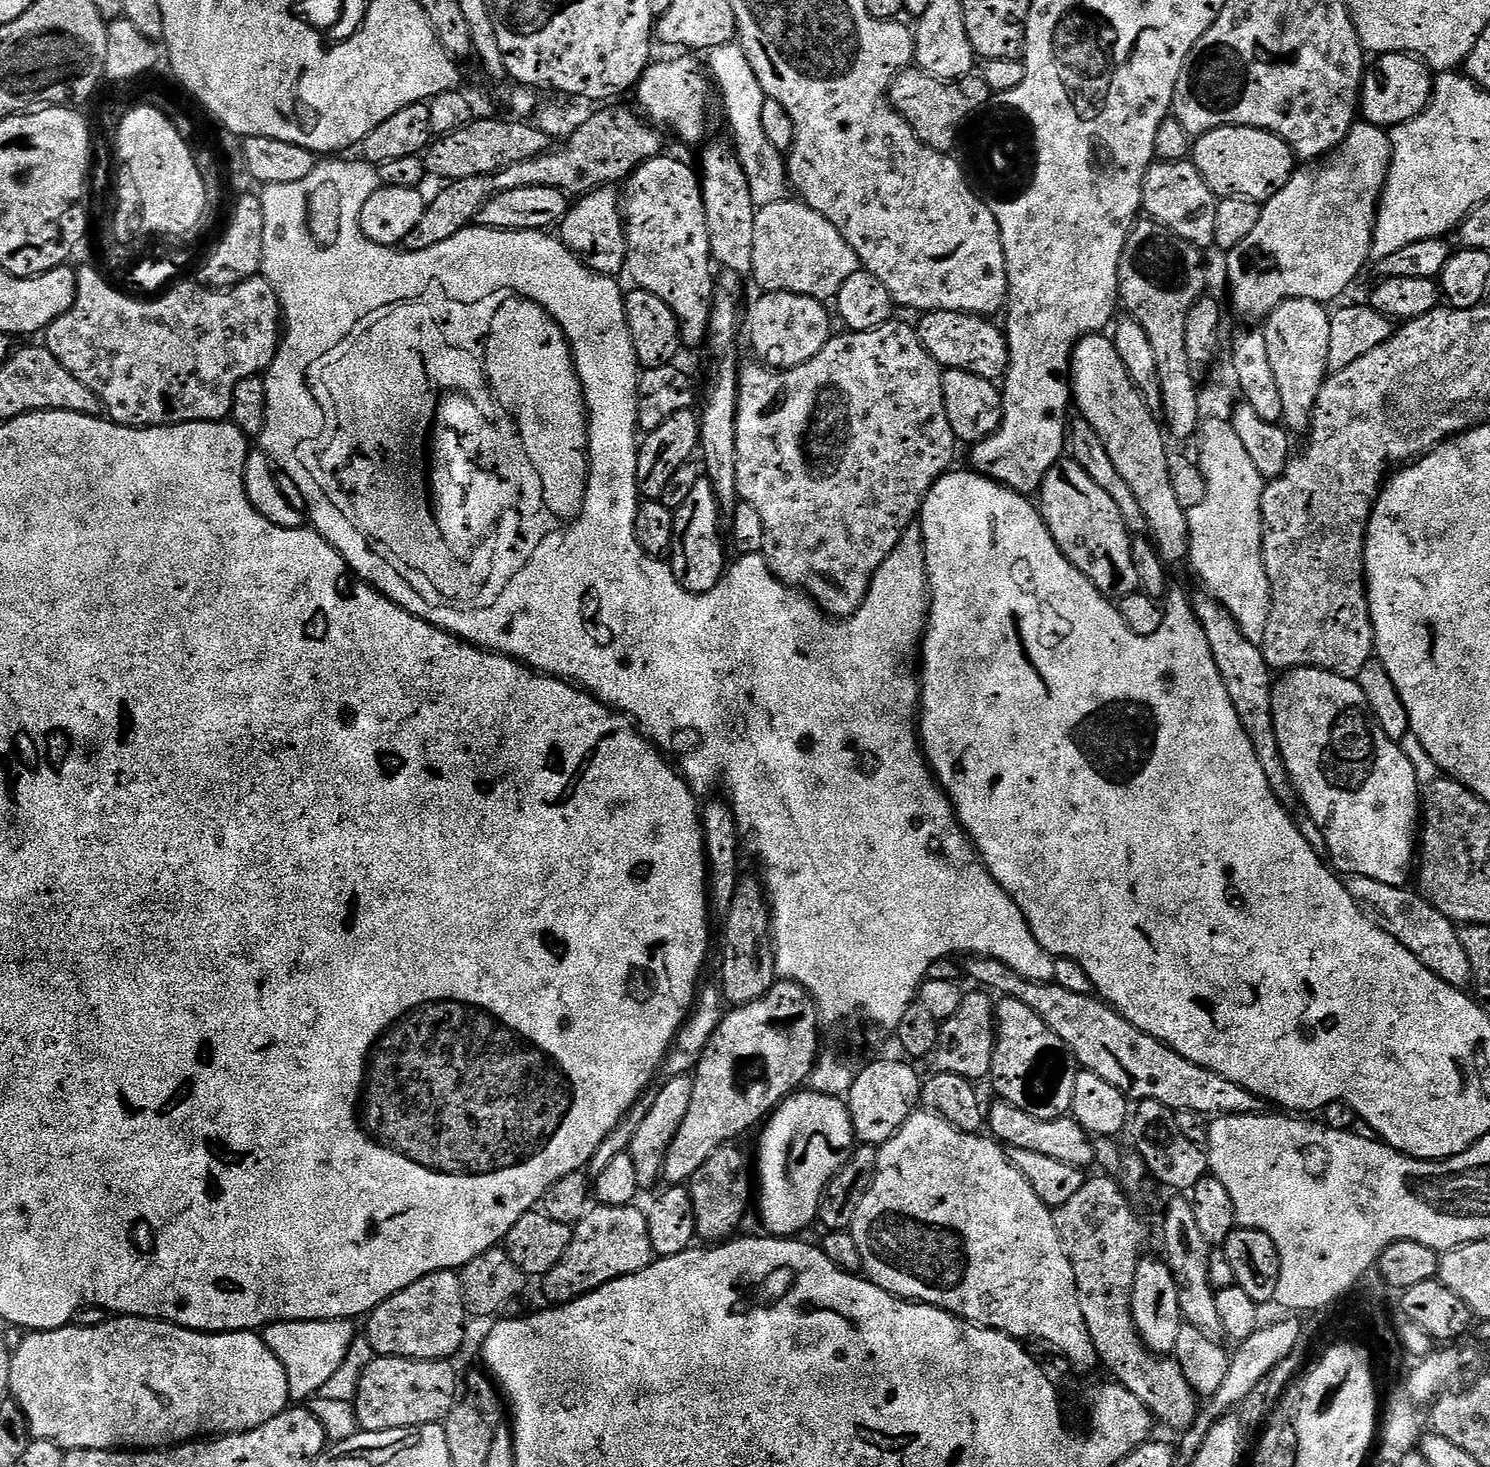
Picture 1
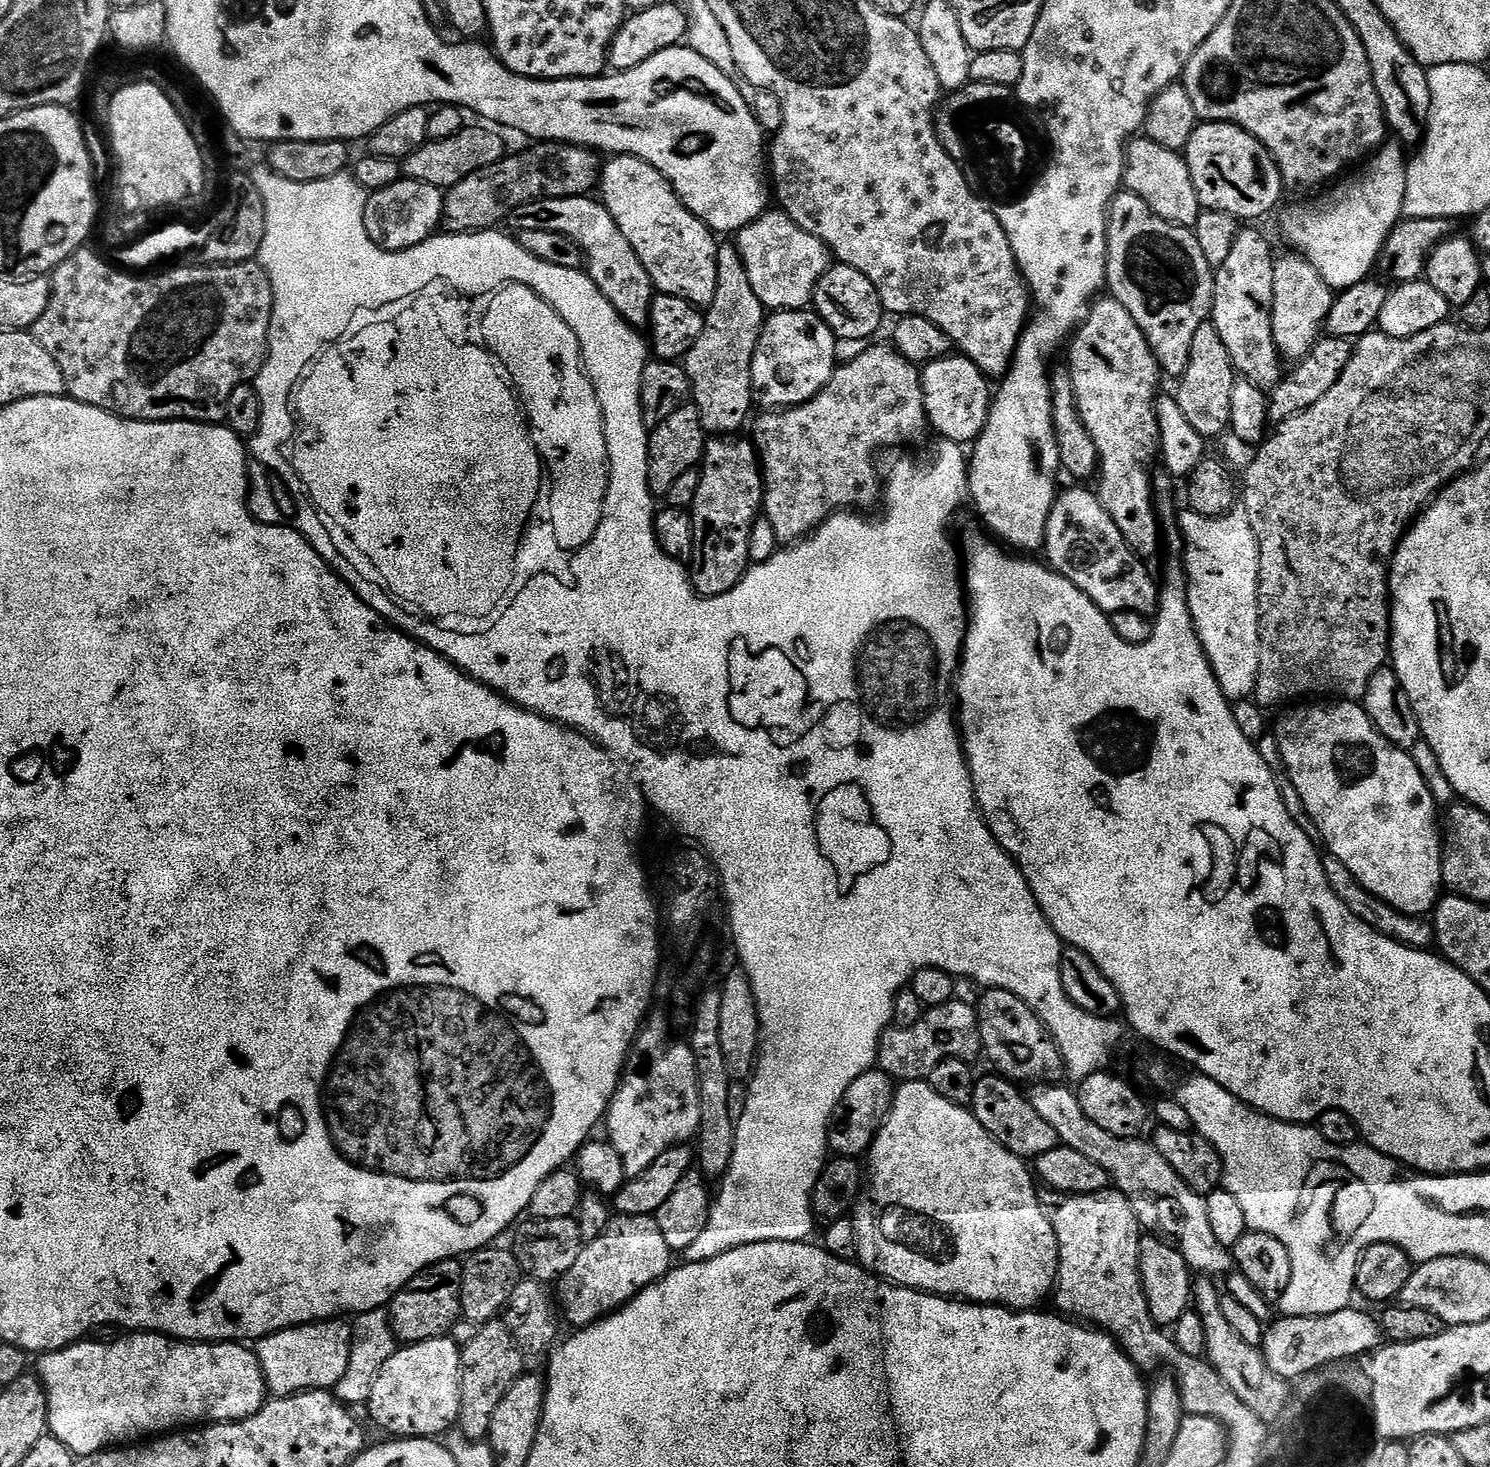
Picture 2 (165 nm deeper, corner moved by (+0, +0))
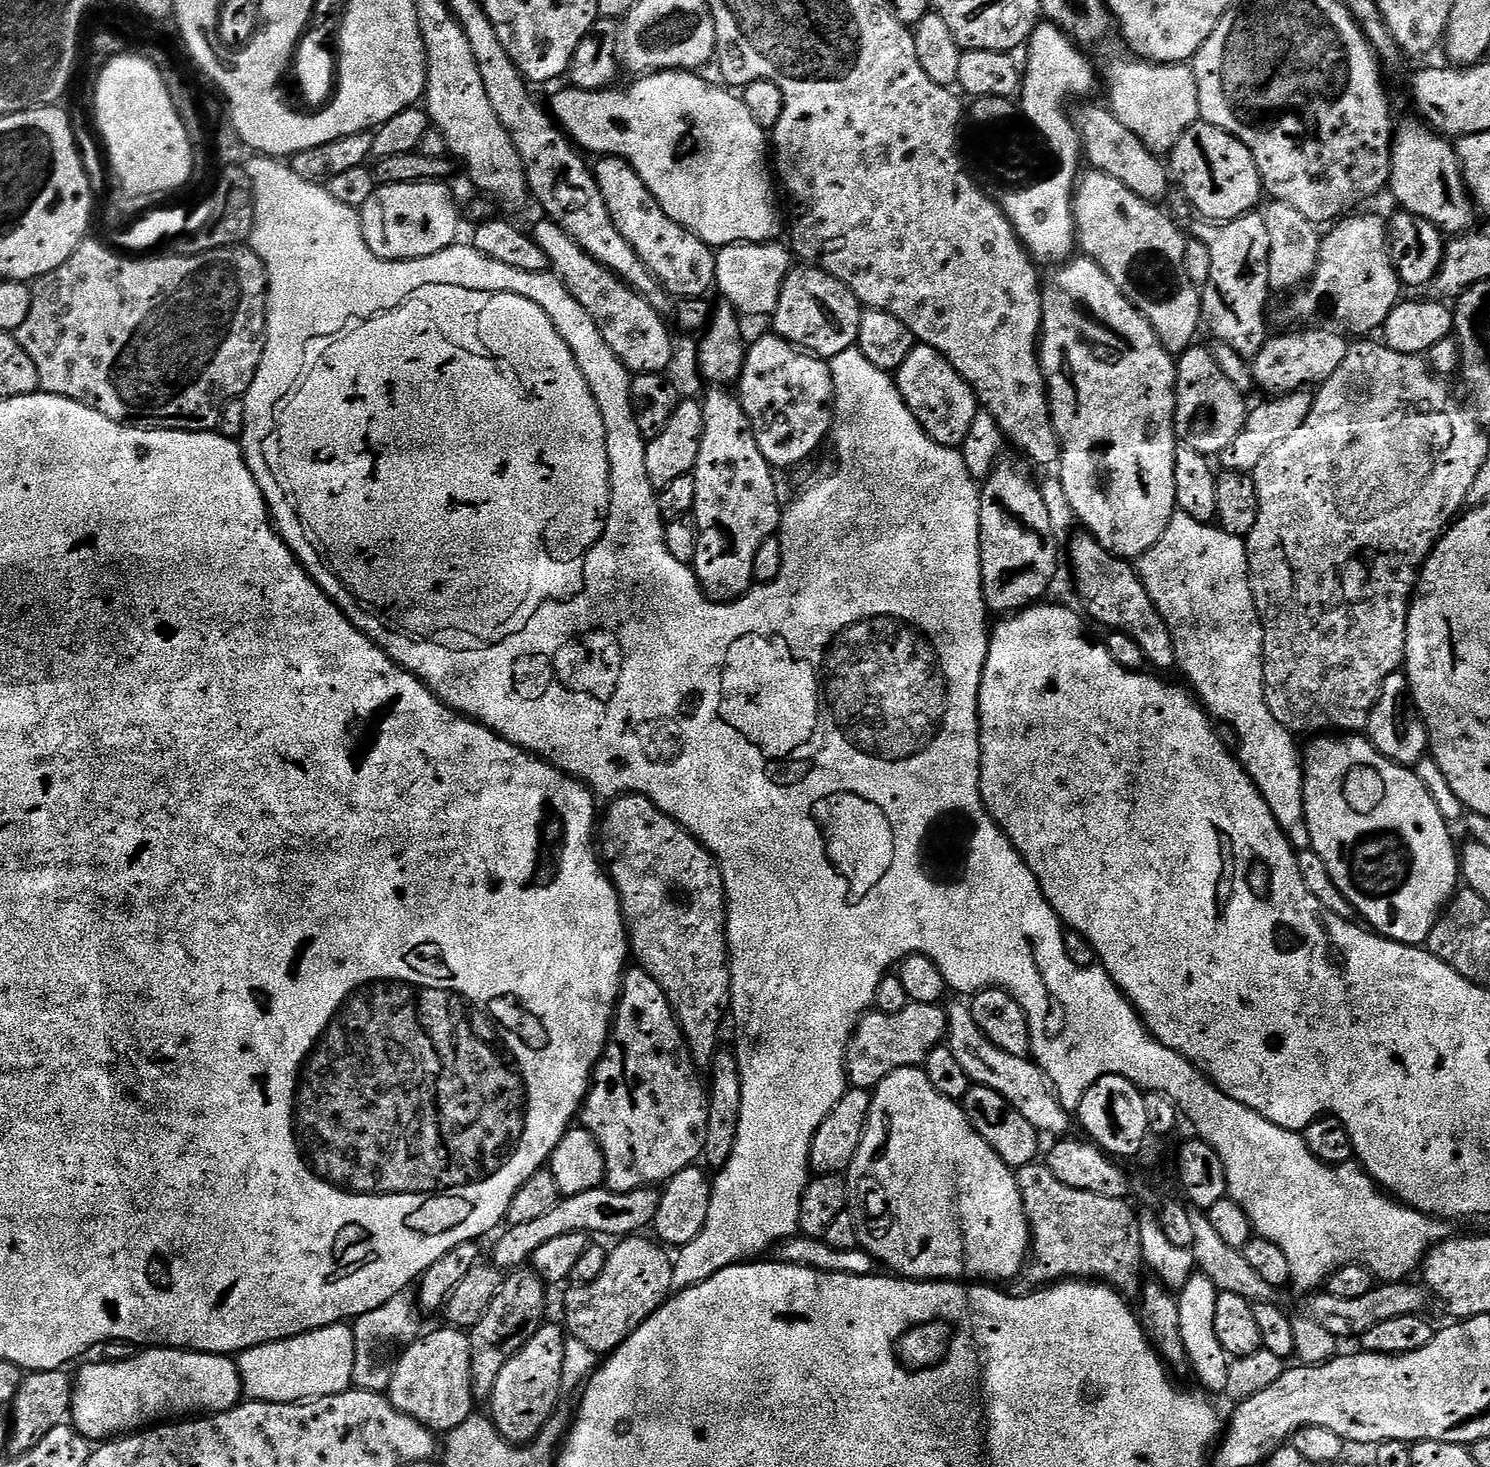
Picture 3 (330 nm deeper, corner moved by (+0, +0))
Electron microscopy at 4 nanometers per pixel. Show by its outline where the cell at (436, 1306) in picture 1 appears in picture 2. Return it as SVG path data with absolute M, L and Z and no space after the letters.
M459 1259L443 1260L427 1272L416 1276L391 1302L390 1317L393 1334L401 1345L426 1342L430 1338L447 1336L456 1319L461 1319L460 1295L462 1294L463 1263Z

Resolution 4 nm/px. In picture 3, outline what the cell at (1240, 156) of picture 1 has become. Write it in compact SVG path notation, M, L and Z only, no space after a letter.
M1191 124L1186 134L1178 138L1170 153L1170 172L1175 183L1177 180L1184 187L1189 202L1208 222L1223 222L1247 216L1262 197L1260 171L1250 149L1237 136L1231 136L1213 124Z

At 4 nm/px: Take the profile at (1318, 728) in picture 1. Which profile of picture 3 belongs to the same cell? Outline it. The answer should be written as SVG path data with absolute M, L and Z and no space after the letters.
M1320 734L1313 740L1316 741L1308 749L1305 747L1302 752L1304 817L1312 839L1311 851L1315 852L1324 863L1324 869L1328 872L1331 885L1356 907L1357 914L1361 916L1359 919L1371 931L1379 932L1380 935L1394 942L1423 945L1427 941L1430 930L1436 925L1442 909L1452 899L1458 888L1458 877L1461 875L1461 871L1458 863L1458 848L1452 845L1453 829L1448 821L1442 818L1442 810L1438 810L1438 806L1434 806L1434 798L1430 798L1430 790L1426 790L1426 786L1422 786L1415 771L1411 767L1396 764L1390 758L1386 758L1373 746L1371 740L1360 734Z

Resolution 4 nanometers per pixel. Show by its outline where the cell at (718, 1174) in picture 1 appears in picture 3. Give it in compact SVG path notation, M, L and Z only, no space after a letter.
M621 794L609 804L612 805L605 816L603 813L598 828L598 840L602 845L603 859L610 865L612 882L620 896L620 909L624 911L631 955L635 963L649 972L658 986L662 986L670 1006L676 1011L676 1021L684 1031L684 1040L693 1062L697 1068L707 1069L721 1047L720 1027L724 1024L724 1016L726 1020L732 998L728 910L720 865L716 857L688 833L687 828L667 816L647 796Z

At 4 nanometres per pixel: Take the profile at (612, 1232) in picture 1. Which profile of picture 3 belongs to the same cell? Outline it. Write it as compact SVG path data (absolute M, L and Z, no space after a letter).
M631 1234L617 1239L613 1243L616 1245L611 1245L606 1264L602 1266L602 1272L598 1274L598 1278L594 1278L594 1282L589 1284L573 1283L572 1289L564 1296L562 1324L567 1335L571 1339L582 1342L582 1346L586 1346L594 1353L607 1354L611 1352L637 1328L641 1320L645 1320L651 1312L656 1312L664 1304L664 1301L673 1295L673 1257L667 1256L663 1252L665 1249L655 1239L647 1240L646 1237L647 1235L644 1234Z

